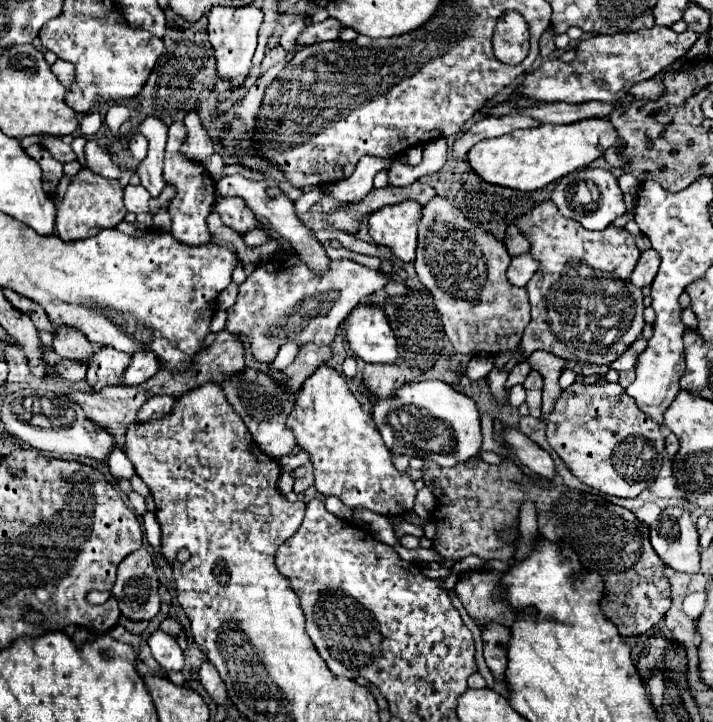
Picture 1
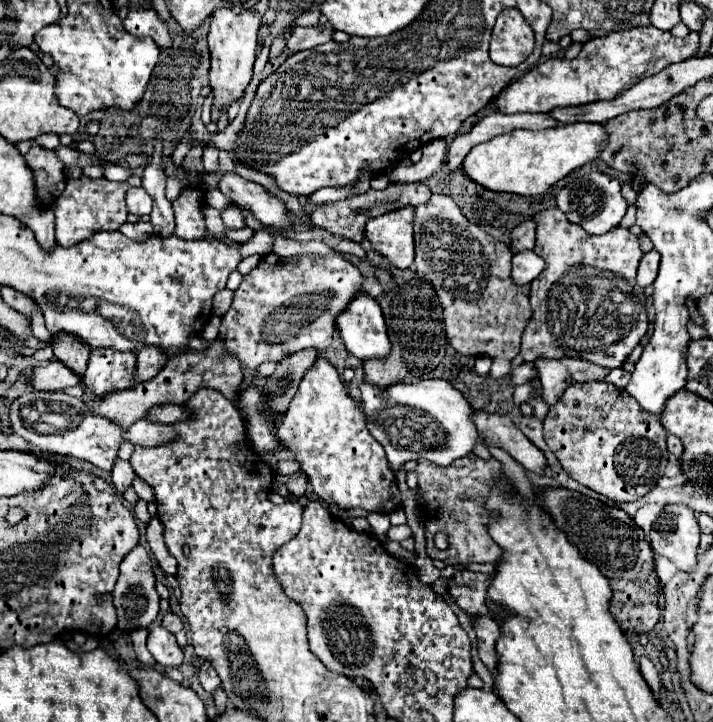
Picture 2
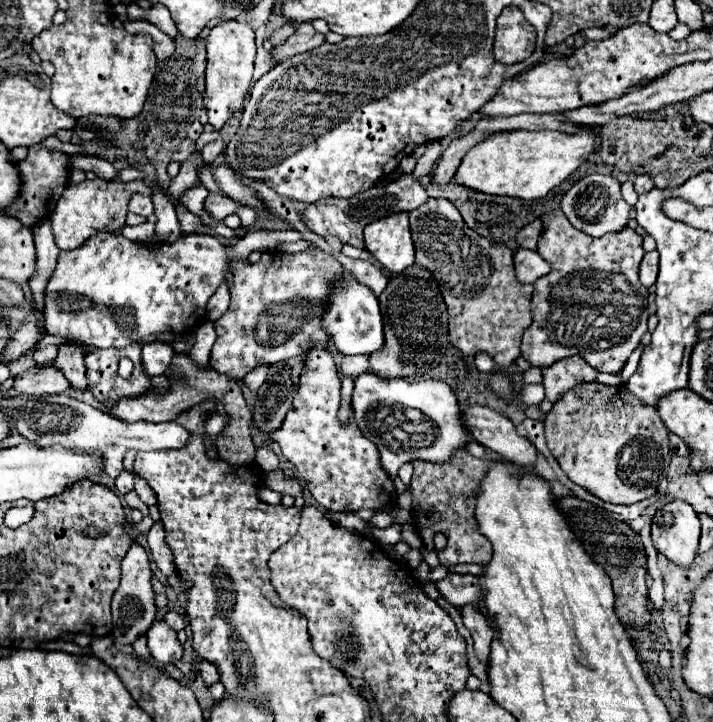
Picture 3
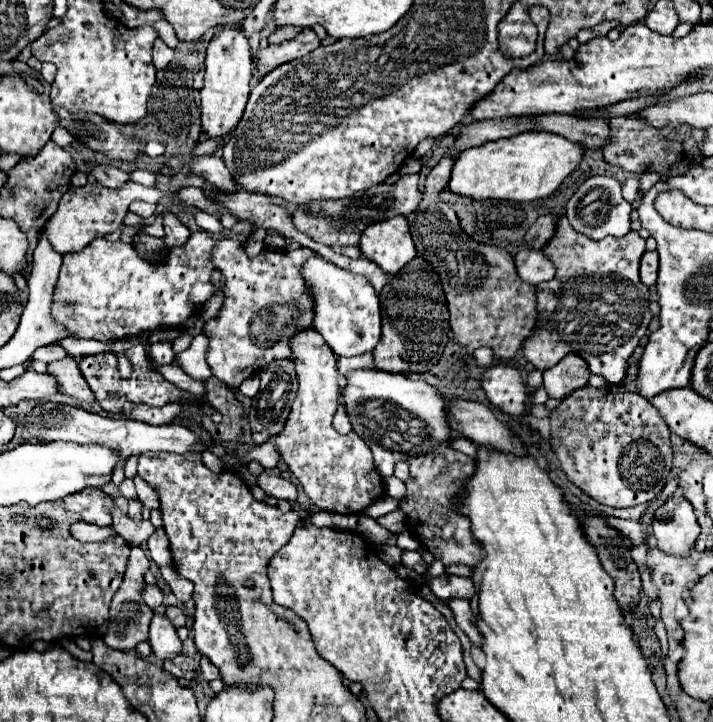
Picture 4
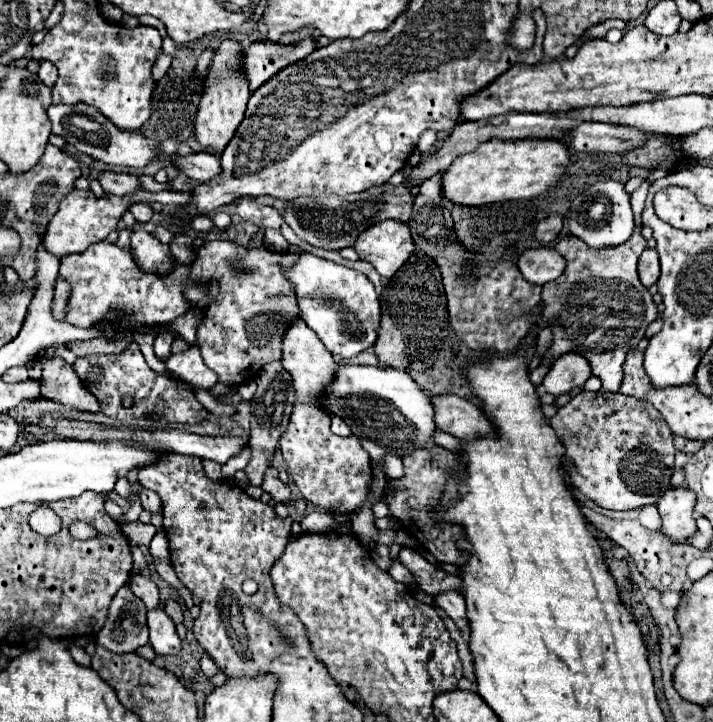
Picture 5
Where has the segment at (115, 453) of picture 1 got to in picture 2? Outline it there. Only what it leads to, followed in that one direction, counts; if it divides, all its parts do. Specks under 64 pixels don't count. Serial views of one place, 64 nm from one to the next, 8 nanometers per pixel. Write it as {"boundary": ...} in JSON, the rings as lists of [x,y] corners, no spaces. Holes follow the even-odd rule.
{"boundary":[[[116,460],[114,470],[112,470],[112,482],[114,482],[114,488],[116,488],[120,494],[124,494],[126,488],[132,486],[134,476],[136,476],[136,474],[134,474],[134,470],[132,470],[132,466],[130,466],[128,462]]]}

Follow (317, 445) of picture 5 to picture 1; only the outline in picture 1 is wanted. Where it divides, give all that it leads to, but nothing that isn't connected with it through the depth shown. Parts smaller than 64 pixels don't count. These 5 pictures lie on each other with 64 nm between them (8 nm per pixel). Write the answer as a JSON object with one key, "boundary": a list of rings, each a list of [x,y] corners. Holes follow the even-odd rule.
{"boundary":[[[322,364],[302,384],[302,390],[296,394],[296,404],[288,414],[286,428],[294,434],[296,446],[308,452],[314,468],[314,486],[322,496],[336,496],[350,508],[366,508],[384,516],[394,516],[412,510],[418,492],[414,482],[408,478],[408,474],[400,474],[394,468],[392,456],[388,454],[388,448],[384,446],[380,434],[376,432],[376,426],[372,424],[372,416],[360,408],[346,380],[334,368]]]}

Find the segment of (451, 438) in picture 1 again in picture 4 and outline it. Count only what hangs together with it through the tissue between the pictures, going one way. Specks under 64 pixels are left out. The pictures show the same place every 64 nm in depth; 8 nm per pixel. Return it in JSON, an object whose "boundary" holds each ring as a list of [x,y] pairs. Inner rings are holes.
{"boundary":[[[366,368],[346,374],[346,386],[340,390],[346,414],[354,432],[368,444],[374,456],[374,466],[380,476],[388,478],[398,460],[428,452],[434,444],[446,444],[454,432],[446,426],[448,400],[436,388],[422,380],[410,380],[400,374]]]}

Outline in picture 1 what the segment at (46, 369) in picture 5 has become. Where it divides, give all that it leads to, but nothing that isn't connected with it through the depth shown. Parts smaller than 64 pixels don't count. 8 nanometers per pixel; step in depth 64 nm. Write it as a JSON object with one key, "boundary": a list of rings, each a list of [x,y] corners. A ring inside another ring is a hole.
{"boundary":[[[58,328],[54,332],[52,348],[58,356],[74,362],[86,362],[94,354],[92,344],[88,344],[78,332],[72,332],[72,328]]]}

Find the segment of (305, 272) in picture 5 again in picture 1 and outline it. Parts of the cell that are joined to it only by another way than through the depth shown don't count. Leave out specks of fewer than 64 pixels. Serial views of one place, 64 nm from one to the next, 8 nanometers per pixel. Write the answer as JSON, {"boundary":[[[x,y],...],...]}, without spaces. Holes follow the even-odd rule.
{"boundary":[[[362,300],[344,320],[346,340],[352,352],[364,362],[396,360],[396,338],[390,330],[386,314],[376,304]]]}

